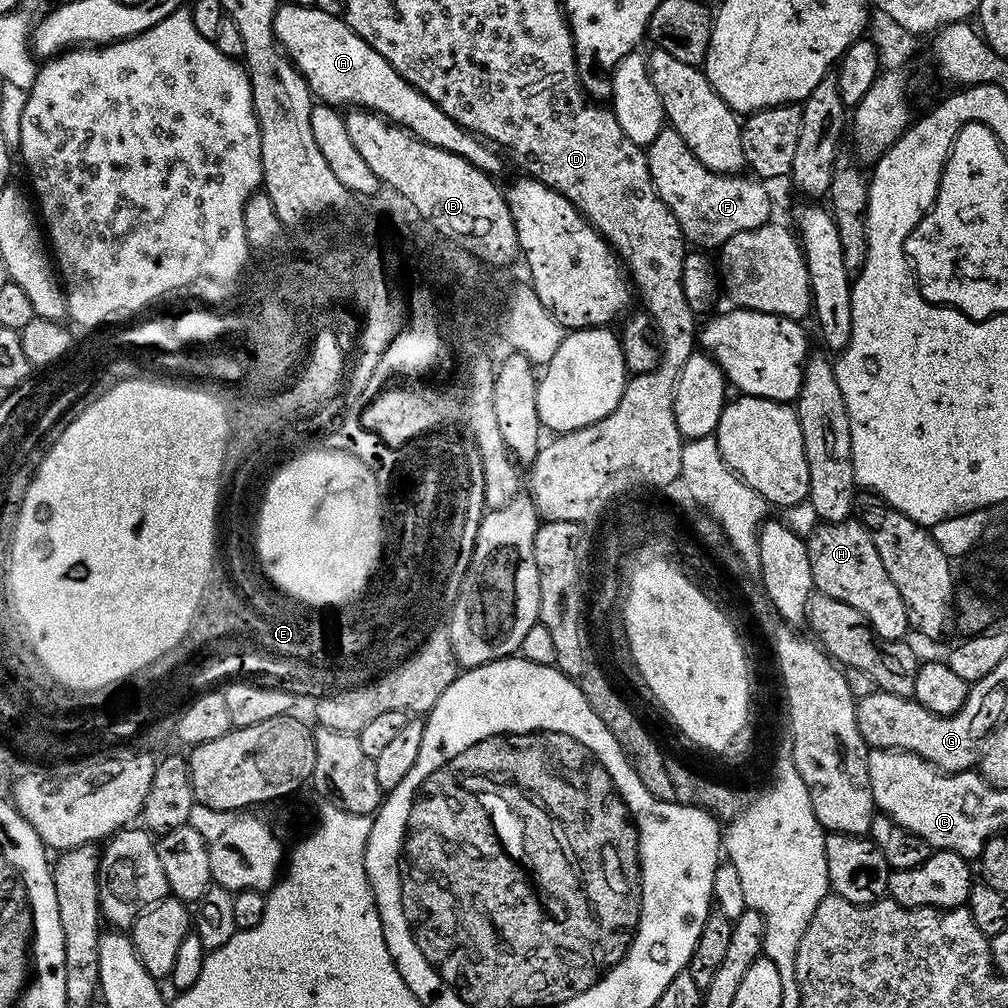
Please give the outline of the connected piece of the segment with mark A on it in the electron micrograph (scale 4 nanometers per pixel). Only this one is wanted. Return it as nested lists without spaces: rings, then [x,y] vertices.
[[[281,3],[274,14],[274,34],[289,60],[307,80],[308,89],[317,101],[333,106],[352,104],[348,106],[356,110],[376,112],[385,120],[391,120],[393,124],[405,128],[422,142],[466,158],[466,162],[470,162],[478,170],[489,174],[496,174],[499,170],[502,156],[495,147],[489,146],[473,132],[466,131],[452,118],[442,114],[442,110],[438,110],[438,106],[434,106],[417,88],[410,86],[410,82],[406,82],[406,78],[402,78],[402,74],[398,74],[398,70],[394,70],[394,66],[390,66],[390,62],[386,62],[386,58],[382,58],[382,54],[378,54],[374,46],[370,46],[358,34],[354,34],[352,27],[337,13],[335,16],[324,8],[311,8],[308,4]]]

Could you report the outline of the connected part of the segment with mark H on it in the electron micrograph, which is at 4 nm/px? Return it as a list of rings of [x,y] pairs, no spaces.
[[[852,518],[837,524],[817,523],[806,543],[810,554],[812,587],[819,595],[838,598],[838,602],[854,606],[854,610],[868,619],[868,625],[883,640],[903,640],[909,635],[906,602],[902,602],[898,586],[890,582],[890,574],[886,574],[886,566],[882,566],[882,558],[878,558],[878,550],[874,550],[874,542],[863,523]]]

